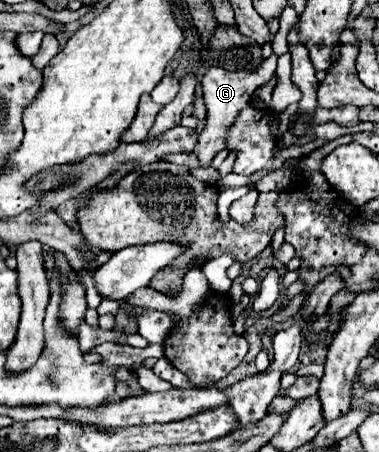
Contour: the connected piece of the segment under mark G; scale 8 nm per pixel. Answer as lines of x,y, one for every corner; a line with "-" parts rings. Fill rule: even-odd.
273,54
261,64
259,72
257,70
255,72
231,72
231,70
225,70
221,66
213,66
213,64
207,64
207,62
203,64
205,74
203,74
203,80
201,80
201,88
203,88
203,98
205,98
205,106
207,106
207,126
199,134
199,142
193,150
193,154
199,160
199,166
209,166
211,160
215,158
215,154
225,148
227,128
233,124
237,112
249,102
253,92
273,78
275,66
277,66
277,58
273,58

